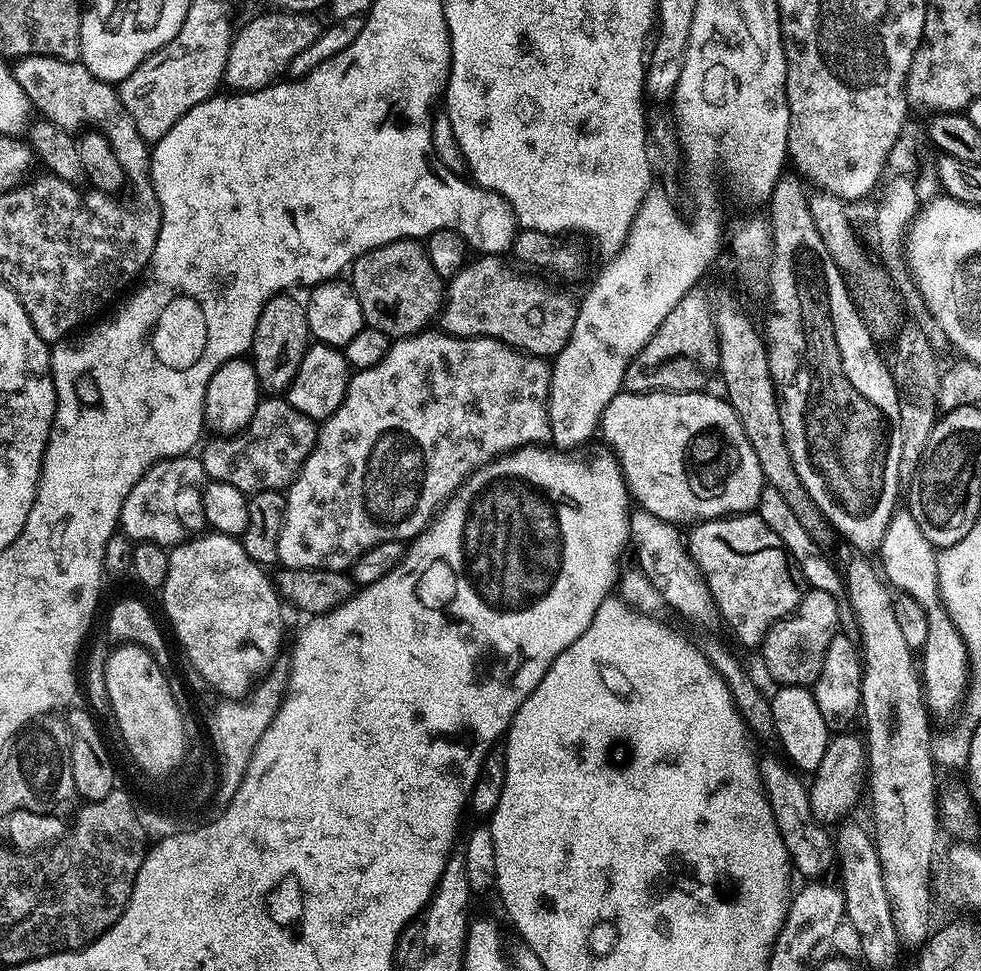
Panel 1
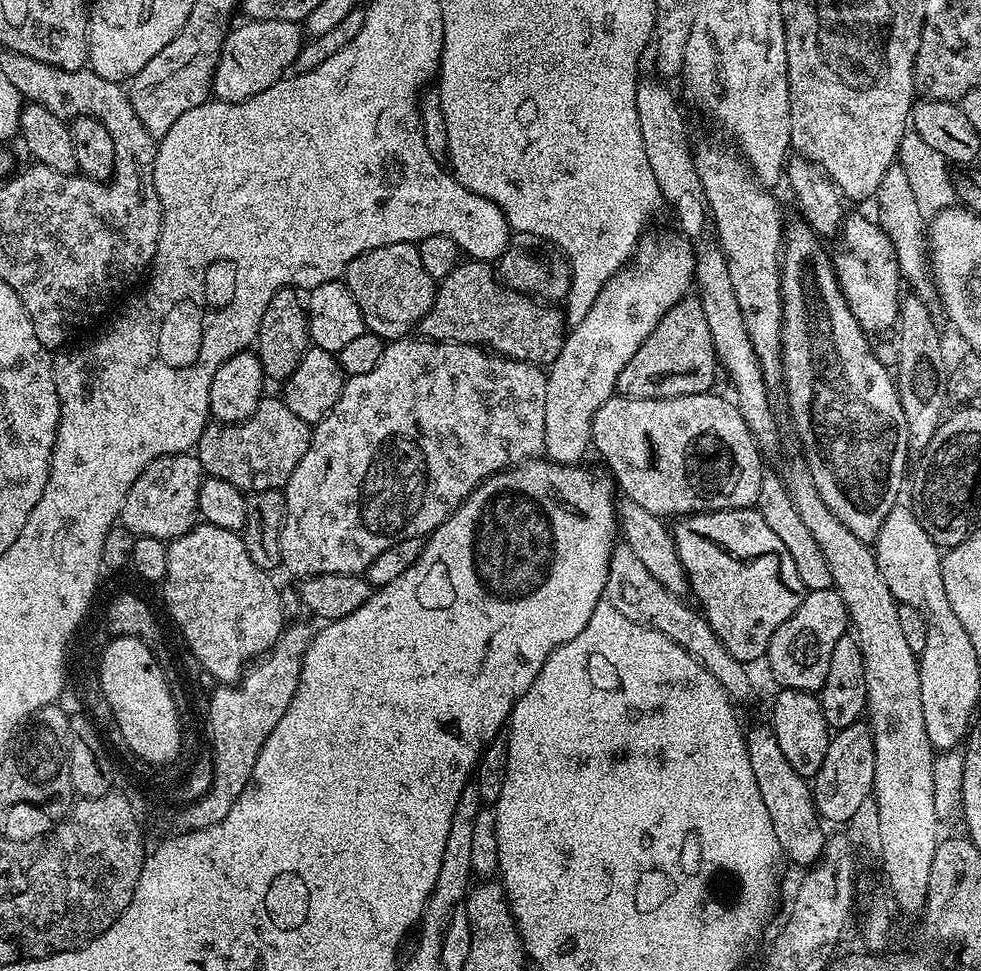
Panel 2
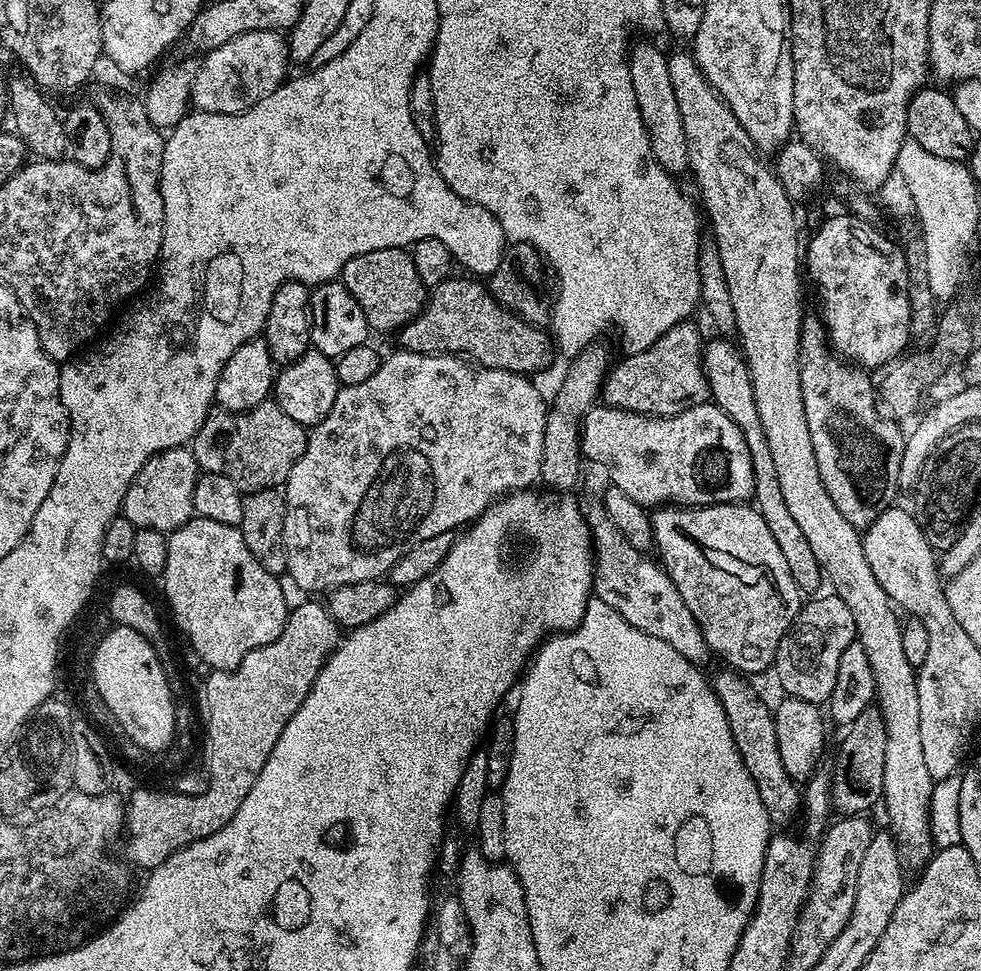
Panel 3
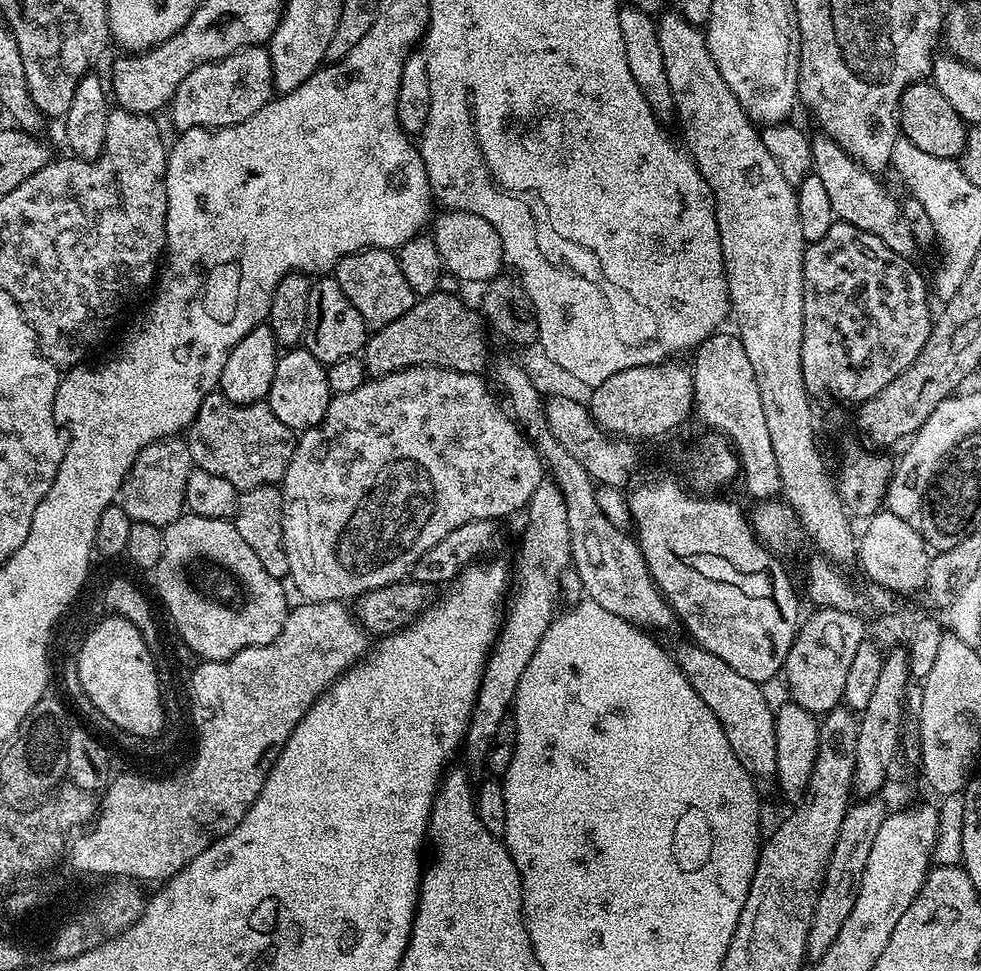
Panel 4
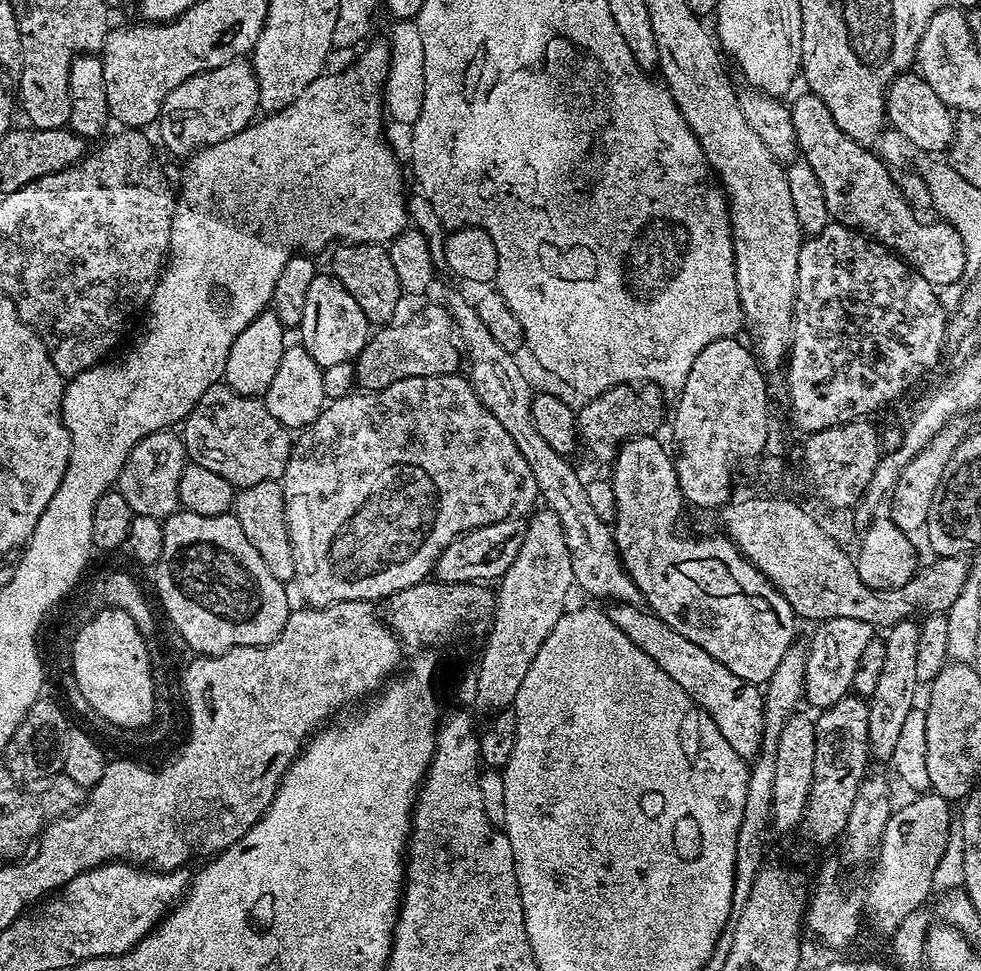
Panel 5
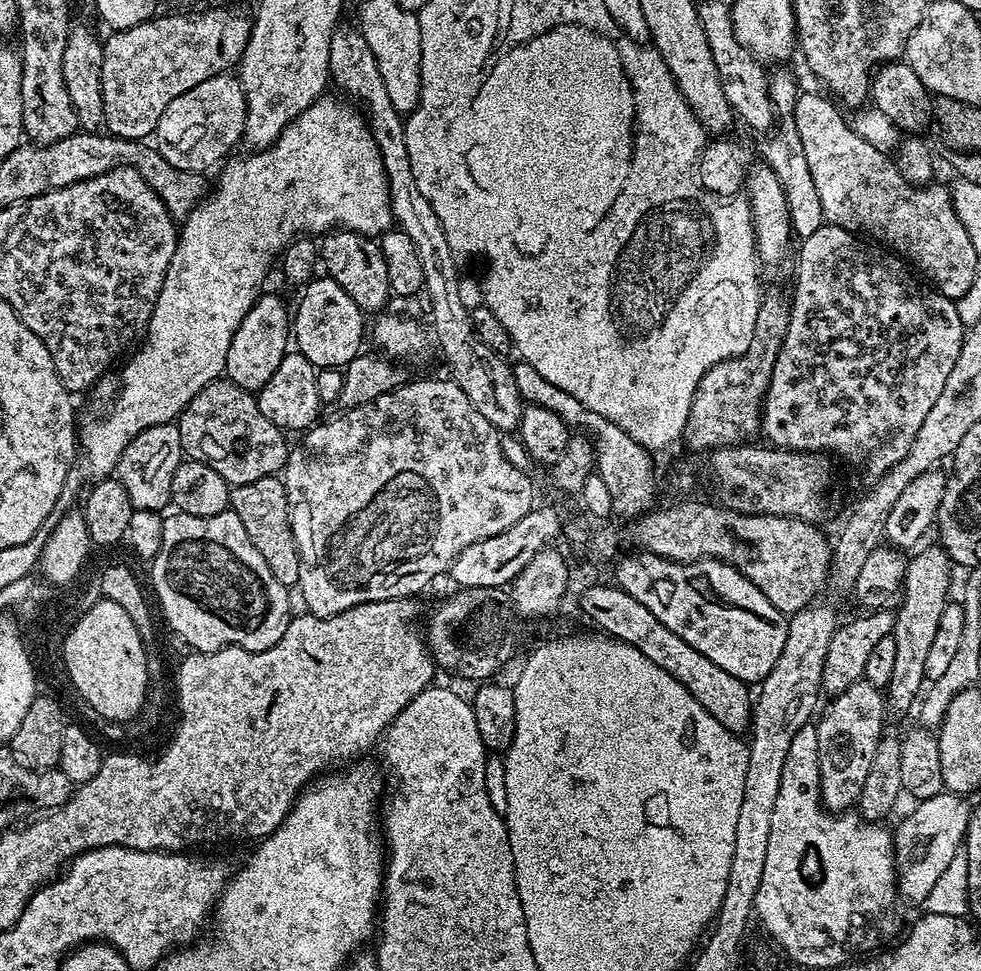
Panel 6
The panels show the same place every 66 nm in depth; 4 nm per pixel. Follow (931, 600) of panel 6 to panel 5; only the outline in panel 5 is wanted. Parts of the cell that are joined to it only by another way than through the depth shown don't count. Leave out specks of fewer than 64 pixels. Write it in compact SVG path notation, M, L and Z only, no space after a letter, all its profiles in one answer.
M915 619L903 620L887 629L883 637L886 646L886 659L882 666L882 675L878 678L878 686L874 686L874 694L868 700L870 710L870 756L873 761L891 761L894 746L901 736L901 727L909 716L912 707L918 704L916 687L921 683L918 678L918 638L920 625Z

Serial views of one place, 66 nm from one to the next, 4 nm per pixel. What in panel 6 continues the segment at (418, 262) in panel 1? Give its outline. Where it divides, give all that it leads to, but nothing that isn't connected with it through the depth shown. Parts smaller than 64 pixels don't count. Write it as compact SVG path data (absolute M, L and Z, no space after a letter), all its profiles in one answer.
M329 230L323 233L322 239L318 244L318 260L322 265L323 271L331 280L338 282L350 298L363 310L365 314L380 314L385 311L384 308L392 296L392 287L390 278L386 274L386 258L382 258L382 250L379 243L371 236L363 236L361 232L345 232L343 230Z

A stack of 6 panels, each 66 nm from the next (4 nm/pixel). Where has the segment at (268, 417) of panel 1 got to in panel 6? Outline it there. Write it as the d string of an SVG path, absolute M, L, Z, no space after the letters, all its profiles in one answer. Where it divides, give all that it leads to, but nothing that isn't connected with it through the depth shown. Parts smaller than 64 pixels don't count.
M227 378L198 390L196 397L180 412L178 427L183 455L189 460L206 462L218 470L230 486L283 473L288 460L290 444L284 441L285 429L274 426L274 422L258 410L253 393Z

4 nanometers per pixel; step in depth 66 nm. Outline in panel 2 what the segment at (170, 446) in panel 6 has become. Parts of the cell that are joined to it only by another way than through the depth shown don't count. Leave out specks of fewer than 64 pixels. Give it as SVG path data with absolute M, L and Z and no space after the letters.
M179 452L173 456L160 456L130 486L130 490L124 499L124 505L120 511L119 523L123 527L130 529L136 536L145 536L146 538L158 538L165 542L177 540L182 534L186 534L198 523L198 490L200 481L205 475L200 460L194 454Z

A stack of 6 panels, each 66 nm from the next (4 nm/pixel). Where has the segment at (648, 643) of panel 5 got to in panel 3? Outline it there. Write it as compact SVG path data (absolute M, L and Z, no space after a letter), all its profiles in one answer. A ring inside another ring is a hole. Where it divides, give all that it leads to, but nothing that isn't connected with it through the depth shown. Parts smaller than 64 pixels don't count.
M723 670L724 672L720 672L715 677L714 675L711 677L710 683L712 686L712 689L716 691L716 697L718 698L718 702L722 702L722 710L726 710L726 722L730 722L730 734L734 738L734 742L738 746L738 750L742 754L742 758L746 761L748 761L751 769L752 769L752 777L759 782L760 786L760 793L762 794L762 798L764 799L764 805L768 807L769 813L776 814L776 812L796 812L799 813L802 808L802 796L801 793L798 791L797 785L793 783L793 781L784 778L780 779L780 777L784 776L784 767L782 766L782 762L780 761L780 755L778 754L778 734L774 730L774 712L771 707L767 708L766 705L764 705L764 700L762 697L759 696L758 693L755 692L754 689L751 688L750 685L747 684L745 677L741 675L741 673L735 671L735 670ZM763 776L778 776L778 778L781 780L763 780Z

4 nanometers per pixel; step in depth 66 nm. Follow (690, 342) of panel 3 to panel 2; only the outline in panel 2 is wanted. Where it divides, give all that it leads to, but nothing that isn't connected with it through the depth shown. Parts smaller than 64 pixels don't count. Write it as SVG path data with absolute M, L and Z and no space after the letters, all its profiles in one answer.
M699 299L680 300L638 346L638 354L618 374L616 392L635 400L661 400L713 391L718 359Z

